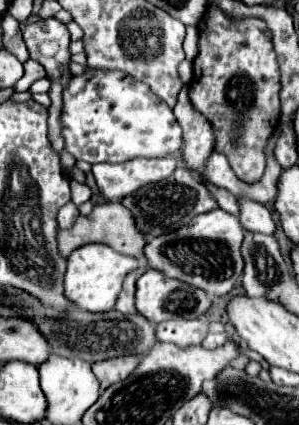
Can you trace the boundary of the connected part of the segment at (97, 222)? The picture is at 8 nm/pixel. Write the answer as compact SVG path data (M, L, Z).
M105 202L93 208L93 212L89 216L79 216L75 220L75 226L71 226L71 230L61 230L57 234L57 246L59 246L59 254L63 254L63 258L67 258L73 250L77 250L79 246L85 244L107 244L113 250L133 256L133 258L143 258L143 246L145 246L145 234L135 226L131 212L121 204L121 202Z

